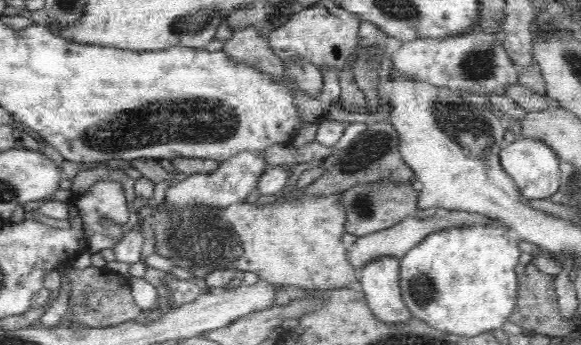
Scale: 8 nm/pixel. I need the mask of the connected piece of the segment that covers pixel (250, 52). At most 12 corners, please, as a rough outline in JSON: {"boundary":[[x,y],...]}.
{"boundary":[[254,27],[233,32],[222,50],[269,77],[286,74],[267,37]]}

